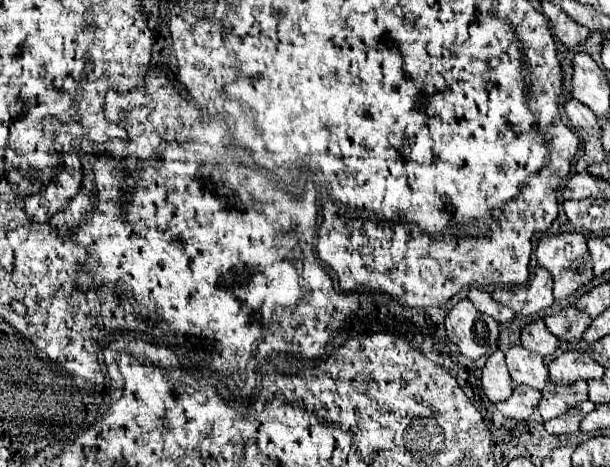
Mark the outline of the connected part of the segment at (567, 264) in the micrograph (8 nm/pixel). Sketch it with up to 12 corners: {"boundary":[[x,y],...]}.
{"boundary":[[577,232],[537,240],[537,262],[553,276],[555,300],[593,278],[587,238]]}

